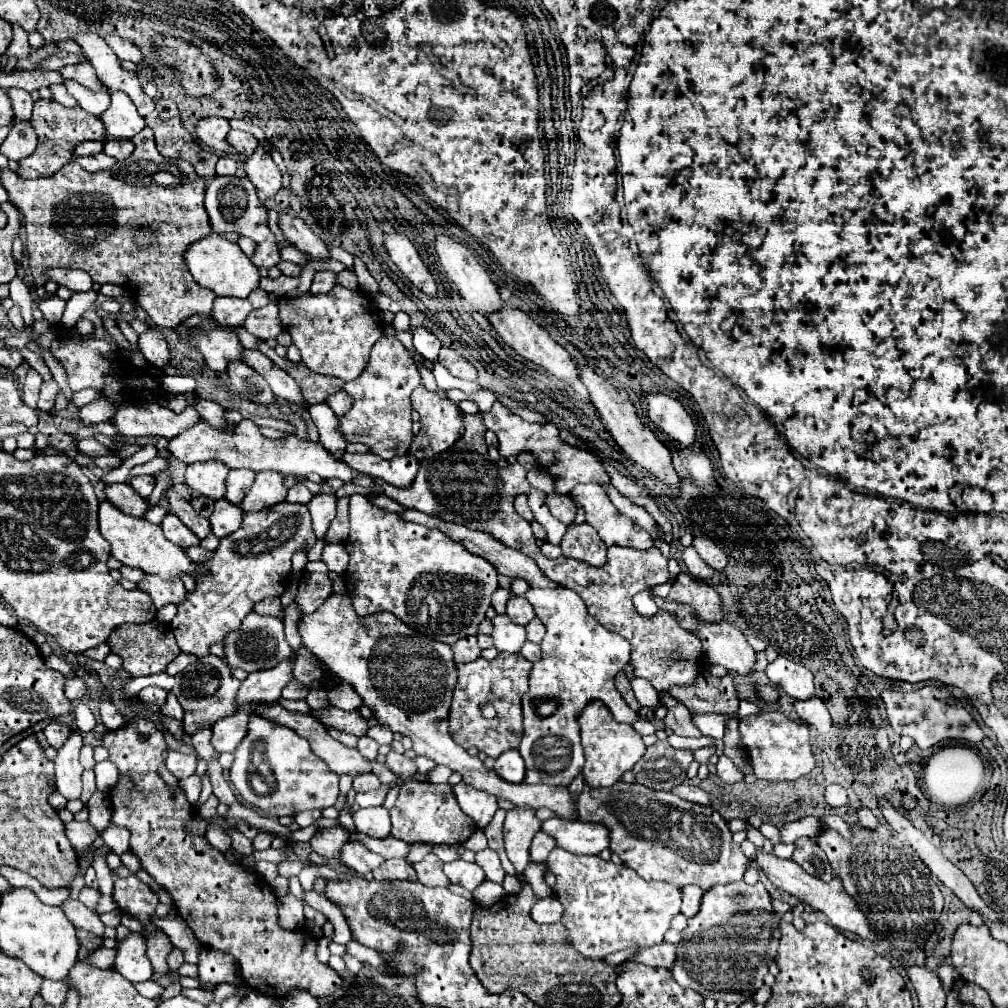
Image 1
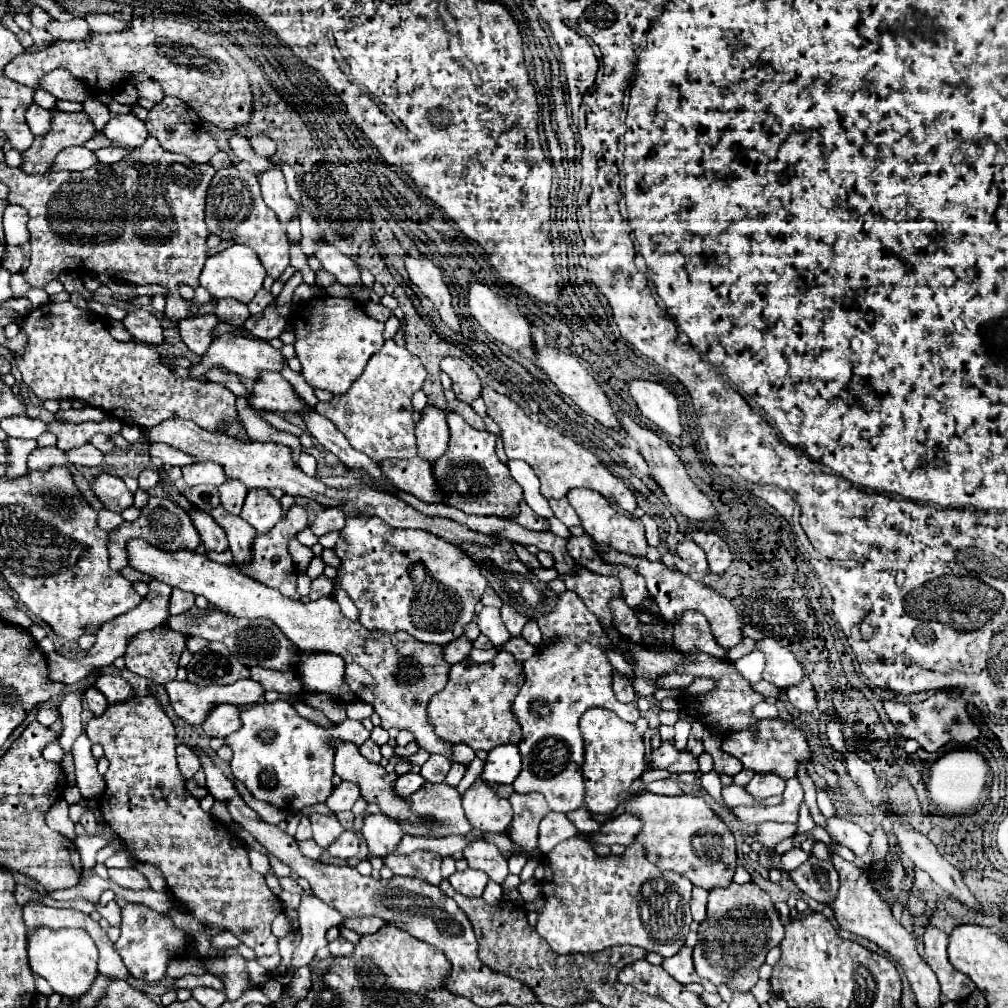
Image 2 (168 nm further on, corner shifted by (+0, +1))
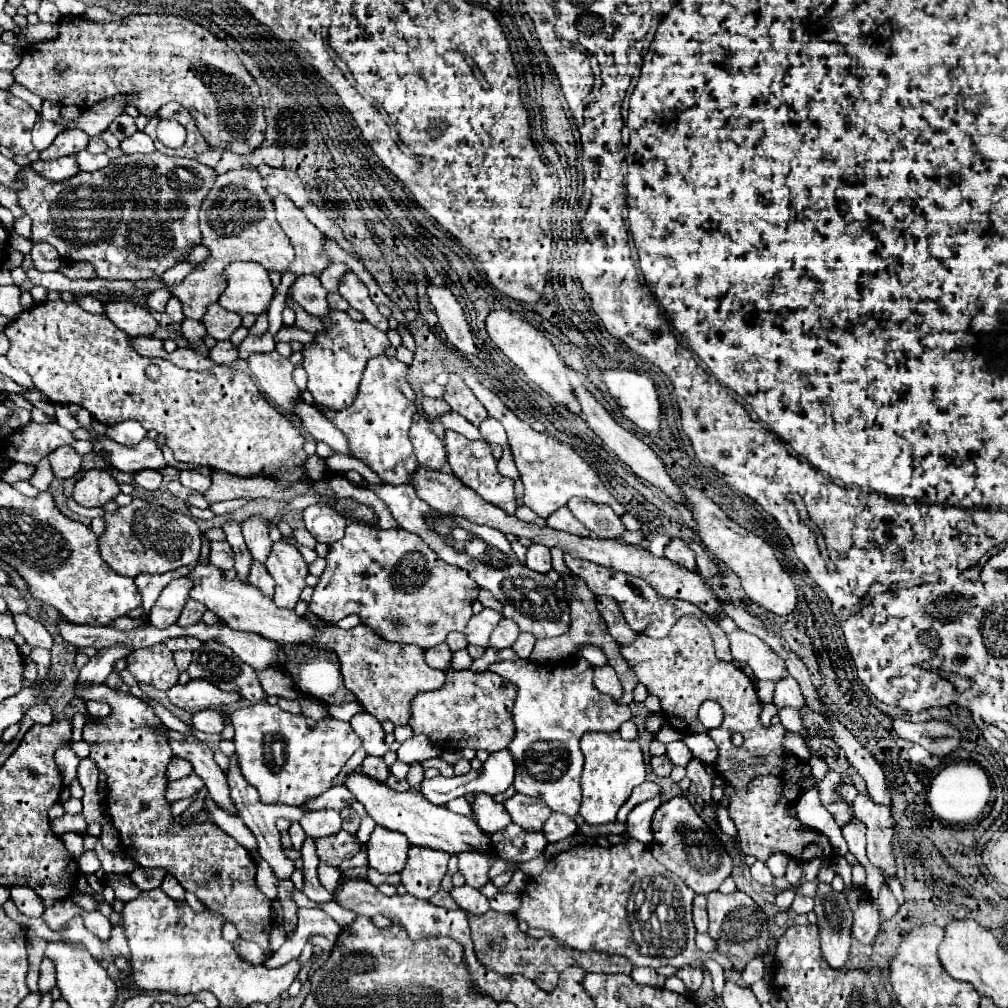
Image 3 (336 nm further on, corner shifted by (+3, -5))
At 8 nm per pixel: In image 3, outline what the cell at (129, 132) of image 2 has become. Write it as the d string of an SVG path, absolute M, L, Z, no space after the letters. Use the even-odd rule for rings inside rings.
M136 132L134 136L130 136L130 138L126 138L124 142L122 142L122 152L124 154L136 154L136 152L144 152L144 154L150 154L150 152L154 152L156 150L156 146L154 146L154 142L152 142L152 138L148 136L148 134L144 134L144 132Z

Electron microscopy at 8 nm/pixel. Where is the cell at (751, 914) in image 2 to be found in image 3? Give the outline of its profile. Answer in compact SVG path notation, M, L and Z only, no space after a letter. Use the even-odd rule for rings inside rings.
M736 890L732 894L720 894L720 892L714 892L714 894L708 894L708 916L710 916L710 930L708 934L718 942L718 952L728 956L736 970L732 972L724 972L726 980L732 980L736 982L738 986L744 984L742 976L740 976L740 970L742 966L754 958L754 954L760 950L760 952L768 952L768 918L766 914L762 912L762 908L744 892Z

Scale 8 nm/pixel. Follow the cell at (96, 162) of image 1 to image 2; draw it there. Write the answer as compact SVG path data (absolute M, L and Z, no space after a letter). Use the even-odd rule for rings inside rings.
M65 148L65 152L57 154L57 160L53 164L53 170L85 170L97 164L97 158L91 150L87 148Z

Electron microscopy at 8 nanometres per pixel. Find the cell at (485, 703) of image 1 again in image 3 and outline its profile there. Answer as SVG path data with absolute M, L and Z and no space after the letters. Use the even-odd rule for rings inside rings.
M446 670L442 688L422 692L410 704L410 722L414 734L428 736L438 748L474 748L496 752L506 748L514 738L512 704L516 688L494 672L474 674L470 670Z

